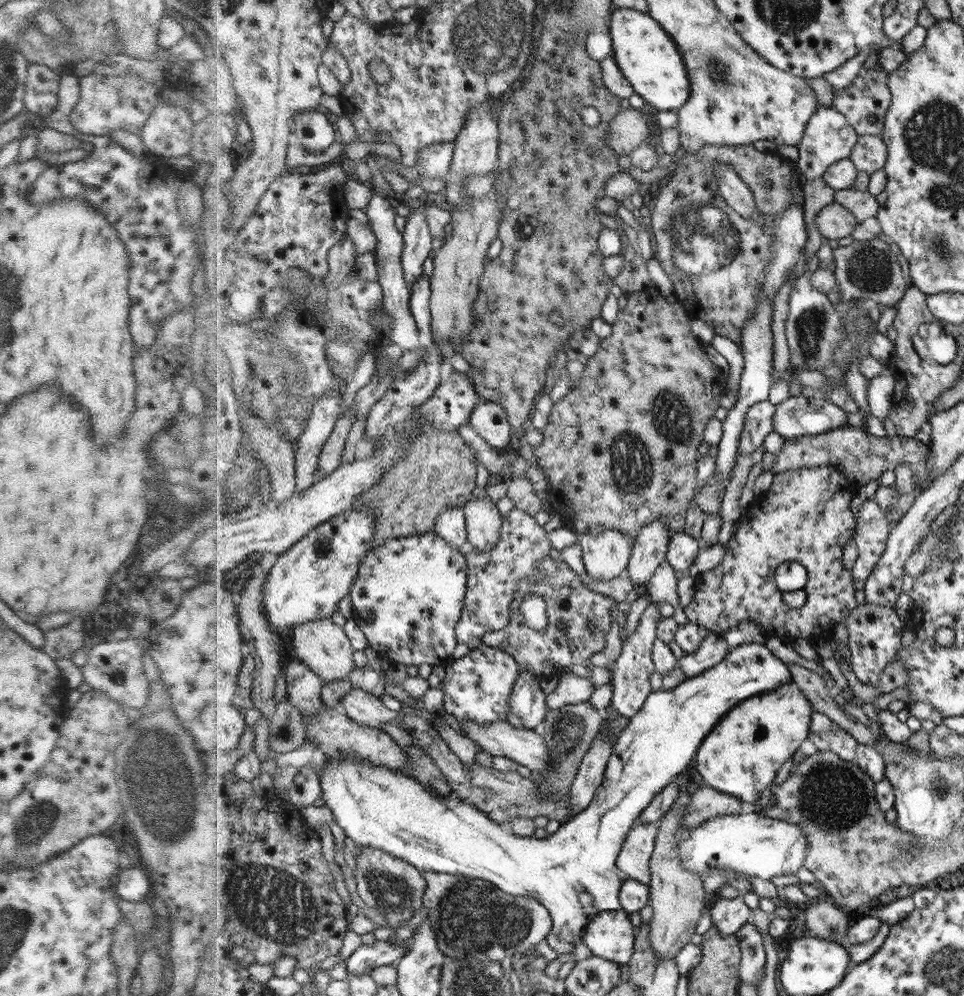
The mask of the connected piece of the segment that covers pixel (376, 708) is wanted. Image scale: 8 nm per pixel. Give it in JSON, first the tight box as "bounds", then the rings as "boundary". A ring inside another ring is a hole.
{"bounds":[343,688,403,730],"boundary":[[[358,688],[345,696],[343,710],[356,722],[380,730],[386,722],[394,723],[403,716],[402,710],[387,708],[378,695]]]}

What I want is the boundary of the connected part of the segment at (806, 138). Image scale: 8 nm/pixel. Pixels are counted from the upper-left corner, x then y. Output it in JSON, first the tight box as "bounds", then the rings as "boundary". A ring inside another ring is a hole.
{"bounds":[797,106,859,181],"boundary":[[[820,106],[818,112],[810,118],[806,132],[803,133],[803,138],[799,142],[797,168],[808,181],[822,177],[835,162],[851,156],[854,144],[858,144],[856,138],[859,136],[856,136],[856,133],[845,114],[832,106]]]}

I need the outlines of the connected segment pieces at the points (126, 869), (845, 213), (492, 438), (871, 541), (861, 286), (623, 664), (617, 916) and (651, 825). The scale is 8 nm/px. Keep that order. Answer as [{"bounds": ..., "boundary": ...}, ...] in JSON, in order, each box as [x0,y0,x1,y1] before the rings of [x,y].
[{"bounds":[117,864,152,902],"boundary":[[[136,864],[123,866],[119,871],[120,881],[118,882],[117,894],[126,902],[142,902],[149,891],[152,891],[150,878],[147,872]]]},{"bounds":[816,203,857,243],"boundary":[[[833,203],[821,208],[817,214],[816,226],[823,234],[824,238],[830,239],[832,243],[840,238],[851,236],[852,231],[857,226],[857,218],[842,205]]]},{"bounds":[468,401,511,450],"boundary":[[[486,401],[474,408],[468,424],[494,449],[504,450],[510,444],[511,427],[506,409],[496,403]]]},{"bounds":[852,498,890,582],"boundary":[[[872,498],[860,507],[860,517],[856,526],[854,542],[858,557],[854,561],[852,574],[863,582],[870,576],[882,554],[884,554],[889,536],[890,522],[885,512]]]},{"bounds":[808,236,906,307],"boundary":[[[877,236],[868,241],[854,241],[846,247],[836,246],[834,256],[834,271],[813,267],[808,273],[813,285],[824,294],[838,284],[842,288],[843,300],[872,299],[886,307],[895,306],[900,298],[905,296],[906,282],[896,260],[897,254],[888,247],[888,243]]]},{"bounds":[611,602,661,718],"boundary":[[[650,602],[644,613],[640,617],[639,626],[628,637],[628,641],[623,643],[621,655],[615,660],[615,669],[613,670],[612,686],[614,688],[611,706],[613,706],[622,716],[632,718],[645,703],[646,697],[652,693],[650,686],[650,677],[655,673],[655,666],[652,660],[653,642],[657,639],[657,622],[661,619],[660,603]]]},{"bounds":[583,911,635,965],"boundary":[[[618,911],[600,912],[586,927],[583,942],[593,956],[625,965],[635,955],[634,926],[628,913]]]},{"bounds":[618,820,658,885],"boundary":[[[638,820],[631,828],[618,856],[618,867],[629,879],[650,885],[650,860],[654,854],[658,832],[658,822]]]}]

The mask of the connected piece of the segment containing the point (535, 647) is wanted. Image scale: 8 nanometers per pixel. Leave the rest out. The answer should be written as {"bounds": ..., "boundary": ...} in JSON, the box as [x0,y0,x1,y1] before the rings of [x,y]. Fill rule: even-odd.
{"bounds":[482,561,617,678],"boundary":[[[558,561],[556,575],[545,576],[544,579],[533,580],[524,578],[519,581],[519,590],[511,601],[511,621],[503,629],[486,633],[482,644],[496,646],[513,655],[519,663],[520,670],[530,669],[537,678],[562,677],[568,673],[571,666],[578,666],[581,671],[593,667],[591,658],[600,652],[607,641],[607,634],[611,630],[611,608],[617,603],[610,596],[594,592],[584,585],[578,573],[575,573],[565,561]],[[531,594],[538,594],[546,603],[548,624],[541,631],[530,628],[521,613],[521,604],[524,598]]]}

